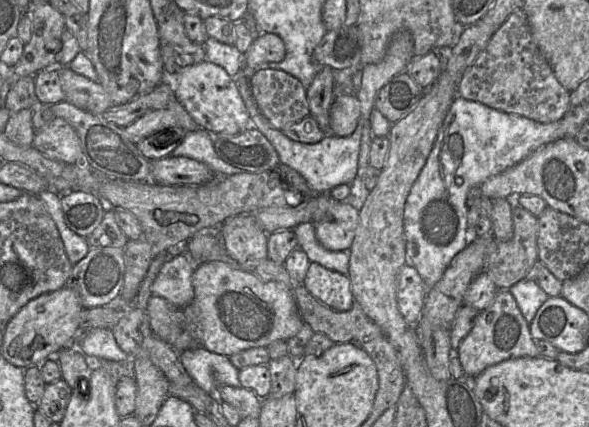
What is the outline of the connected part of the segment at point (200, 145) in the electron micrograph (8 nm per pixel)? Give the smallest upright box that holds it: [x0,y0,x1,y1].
[172,128,244,176]

